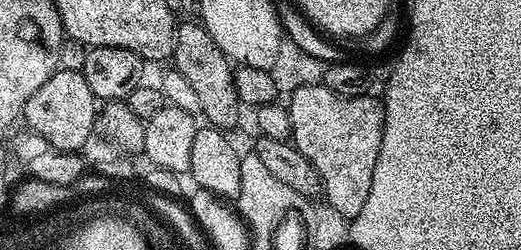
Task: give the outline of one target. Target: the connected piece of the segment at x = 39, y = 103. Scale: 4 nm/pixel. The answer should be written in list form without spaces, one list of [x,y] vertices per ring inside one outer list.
[[[55,70],[52,76],[26,101],[23,122],[28,122],[27,130],[41,135],[53,151],[84,151],[89,146],[88,139],[93,138],[92,126],[96,120],[98,101],[86,85],[86,77],[81,71]]]

